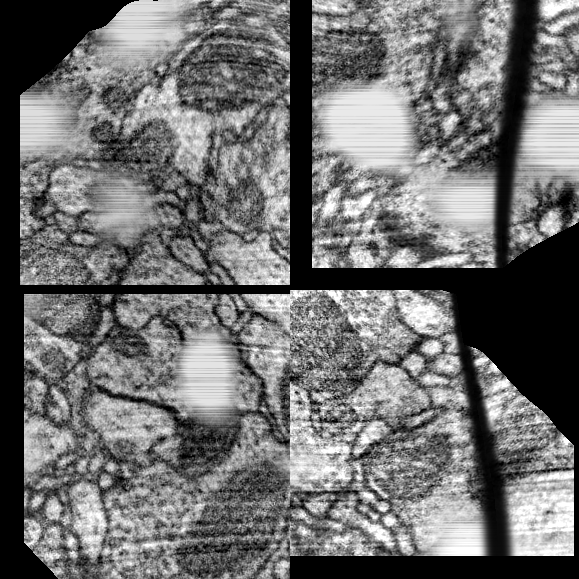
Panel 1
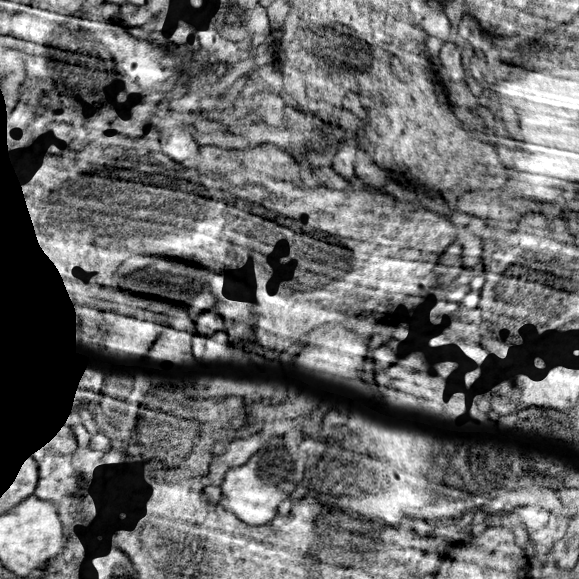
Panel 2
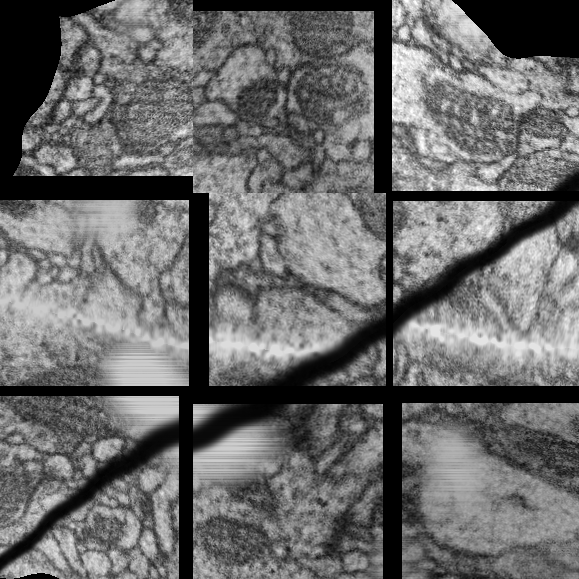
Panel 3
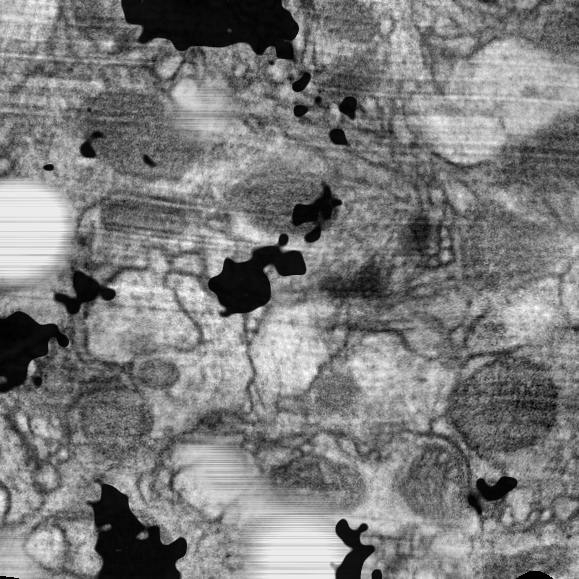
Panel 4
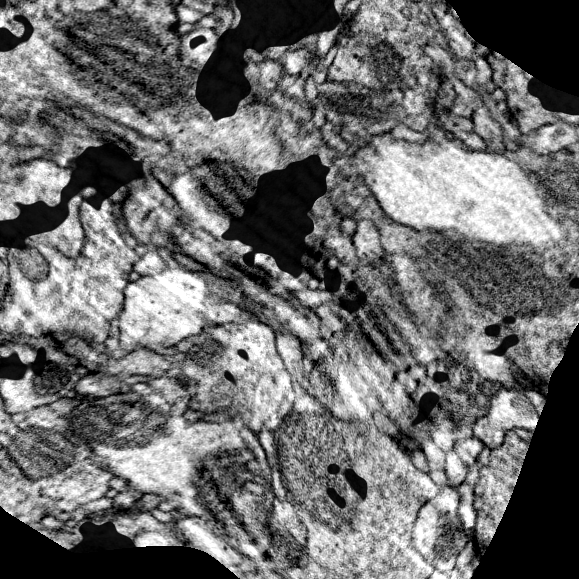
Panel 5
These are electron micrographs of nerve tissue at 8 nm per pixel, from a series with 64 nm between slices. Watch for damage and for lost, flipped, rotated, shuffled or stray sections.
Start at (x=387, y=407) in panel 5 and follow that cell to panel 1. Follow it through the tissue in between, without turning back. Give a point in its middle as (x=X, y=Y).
(x=384, y=393)

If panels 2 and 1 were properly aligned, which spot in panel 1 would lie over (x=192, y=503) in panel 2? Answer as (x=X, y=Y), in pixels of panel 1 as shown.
(x=24, y=215)

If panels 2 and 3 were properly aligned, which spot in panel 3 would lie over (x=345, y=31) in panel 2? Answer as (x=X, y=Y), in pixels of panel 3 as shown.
(x=232, y=556)

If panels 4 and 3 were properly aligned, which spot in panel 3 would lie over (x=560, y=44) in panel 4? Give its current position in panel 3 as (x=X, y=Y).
(x=526, y=548)

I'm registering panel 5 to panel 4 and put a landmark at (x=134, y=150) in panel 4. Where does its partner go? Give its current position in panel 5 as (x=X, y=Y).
(x=106, y=73)

